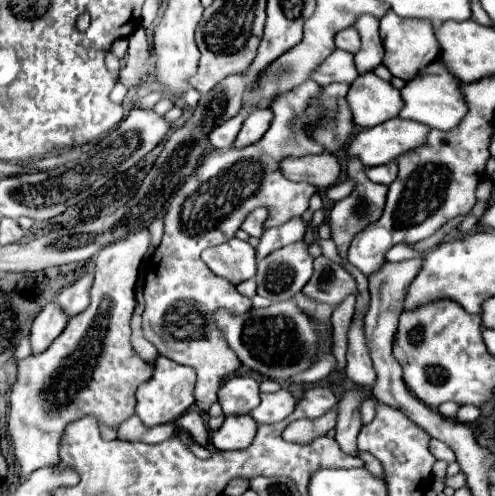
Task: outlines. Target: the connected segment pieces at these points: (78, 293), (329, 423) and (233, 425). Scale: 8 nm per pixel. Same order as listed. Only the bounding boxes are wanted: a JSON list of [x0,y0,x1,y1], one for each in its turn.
[[56,272,94,316],[284,408,338,444],[210,416,256,450]]

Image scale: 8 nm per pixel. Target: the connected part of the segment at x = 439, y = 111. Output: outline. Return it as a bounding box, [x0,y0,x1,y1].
[398,62,468,130]

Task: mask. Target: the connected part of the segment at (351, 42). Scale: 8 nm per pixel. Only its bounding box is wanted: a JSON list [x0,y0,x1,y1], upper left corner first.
[334,26,360,54]

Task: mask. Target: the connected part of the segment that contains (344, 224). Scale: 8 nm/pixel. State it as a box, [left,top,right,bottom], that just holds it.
[328,158,388,258]

